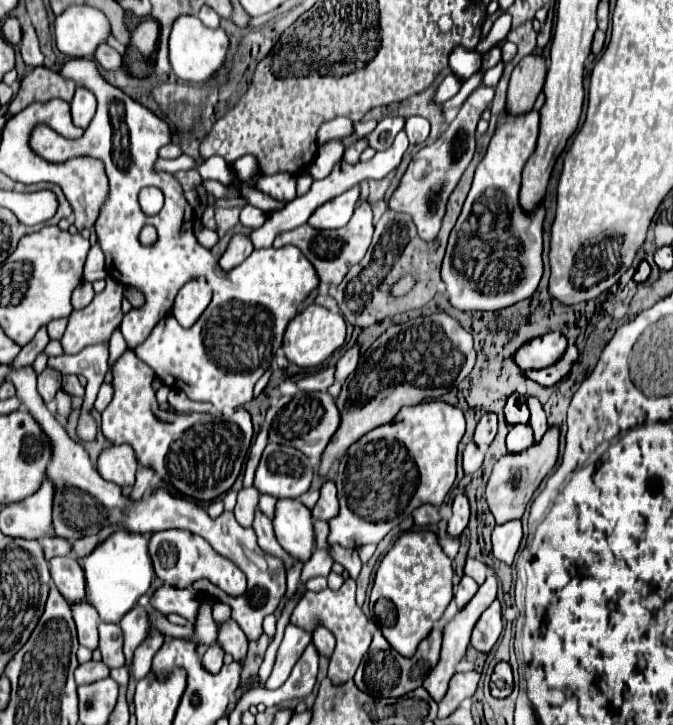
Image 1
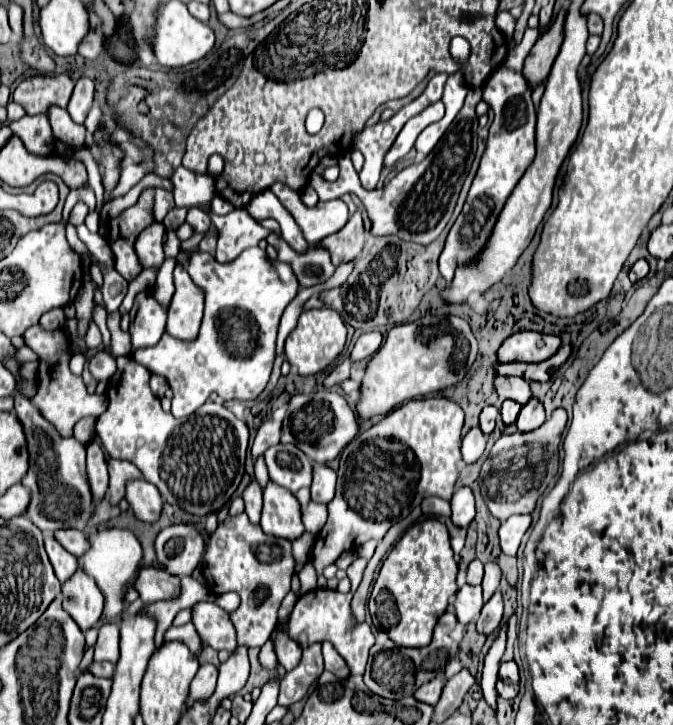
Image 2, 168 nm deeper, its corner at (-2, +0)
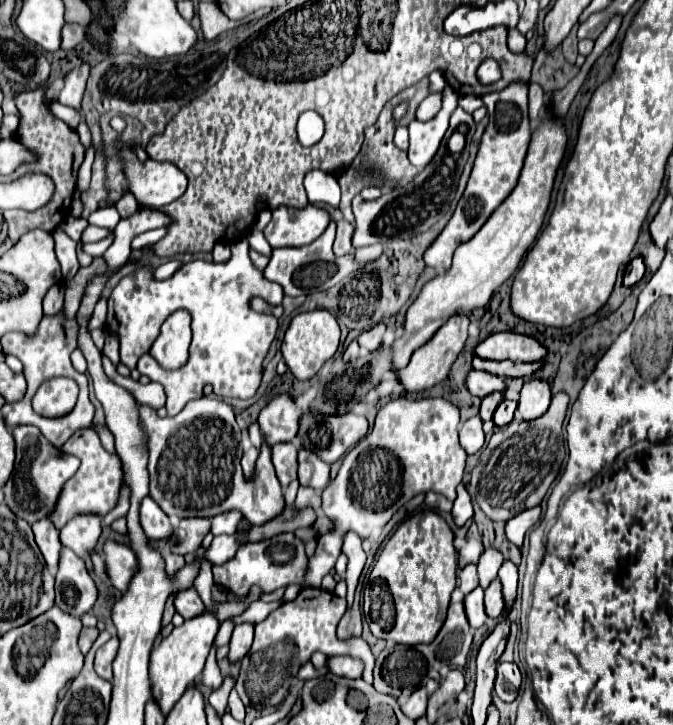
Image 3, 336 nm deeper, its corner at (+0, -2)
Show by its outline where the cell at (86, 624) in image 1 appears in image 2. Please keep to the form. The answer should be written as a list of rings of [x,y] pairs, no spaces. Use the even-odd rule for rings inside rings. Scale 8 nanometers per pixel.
[[[78,570],[68,582],[64,582],[62,594],[64,594],[64,610],[74,618],[74,622],[80,626],[82,632],[88,632],[98,624],[102,616],[104,596],[88,574]]]

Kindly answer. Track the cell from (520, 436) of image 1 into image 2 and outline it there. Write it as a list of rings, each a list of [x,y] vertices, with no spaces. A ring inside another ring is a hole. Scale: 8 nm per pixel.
[[[532,398],[526,406],[522,406],[516,426],[520,432],[532,432],[532,430],[540,428],[544,424],[544,420],[546,420],[546,416],[544,416],[542,404],[536,398]]]

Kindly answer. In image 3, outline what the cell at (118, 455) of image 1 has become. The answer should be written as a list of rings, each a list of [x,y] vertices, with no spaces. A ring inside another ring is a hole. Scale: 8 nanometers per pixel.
[[[146,496],[142,500],[140,524],[142,524],[144,532],[146,532],[146,536],[150,540],[156,540],[156,542],[160,542],[160,540],[168,542],[170,536],[172,536],[172,530],[174,530],[168,516],[160,510],[160,506],[150,496]]]

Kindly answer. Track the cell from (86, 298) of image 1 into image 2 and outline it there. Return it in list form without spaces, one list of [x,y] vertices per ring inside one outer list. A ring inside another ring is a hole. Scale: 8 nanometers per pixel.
[[[96,304],[96,314],[94,314],[94,322],[98,324],[102,336],[104,336],[104,350],[108,350],[108,342],[110,342],[110,332],[108,332],[108,326],[106,326],[106,308]]]

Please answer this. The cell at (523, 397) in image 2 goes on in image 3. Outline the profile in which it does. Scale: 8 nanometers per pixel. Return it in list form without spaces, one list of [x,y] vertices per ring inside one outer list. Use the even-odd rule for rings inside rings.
[[[472,370],[468,372],[466,376],[466,388],[472,396],[486,396],[488,392],[502,392],[506,390],[506,384],[502,378],[494,376],[494,374],[486,374],[486,372],[478,372],[478,370]]]

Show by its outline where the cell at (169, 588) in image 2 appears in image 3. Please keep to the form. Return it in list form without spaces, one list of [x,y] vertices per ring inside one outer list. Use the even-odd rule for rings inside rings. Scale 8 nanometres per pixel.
[[[106,540],[104,542],[104,548],[102,548],[102,554],[104,554],[104,566],[106,566],[106,574],[110,578],[110,584],[124,592],[138,568],[138,562],[136,562],[136,556],[134,552],[130,552],[128,546],[116,542],[116,540]]]

